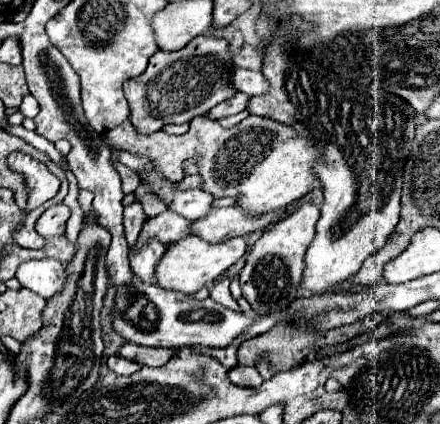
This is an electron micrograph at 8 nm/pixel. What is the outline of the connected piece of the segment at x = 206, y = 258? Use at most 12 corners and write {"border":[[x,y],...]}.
{"border":[[196,235],[166,249],[156,285],[194,295],[244,253],[246,239]]}

